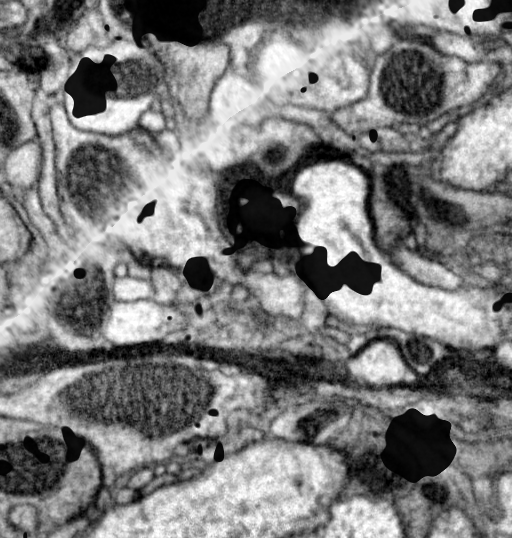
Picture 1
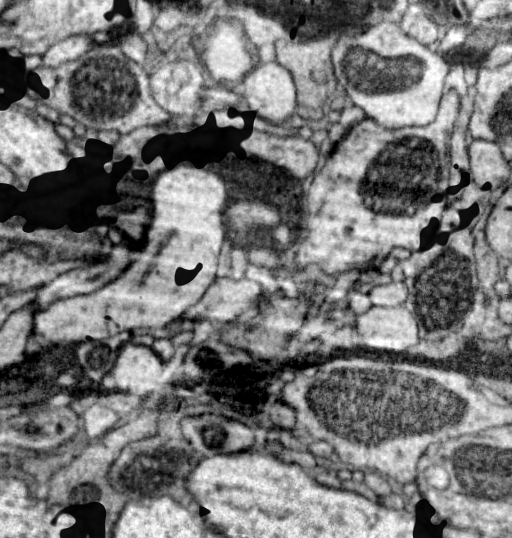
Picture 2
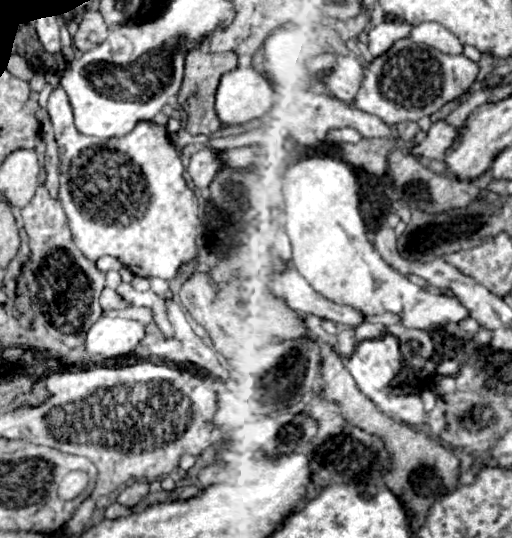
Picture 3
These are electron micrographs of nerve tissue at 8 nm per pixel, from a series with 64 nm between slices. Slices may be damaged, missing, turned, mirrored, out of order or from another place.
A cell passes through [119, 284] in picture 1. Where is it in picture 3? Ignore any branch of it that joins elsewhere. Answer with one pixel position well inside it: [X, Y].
[110, 301]

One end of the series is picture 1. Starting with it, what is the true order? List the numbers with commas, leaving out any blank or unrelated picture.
1, 2, 3

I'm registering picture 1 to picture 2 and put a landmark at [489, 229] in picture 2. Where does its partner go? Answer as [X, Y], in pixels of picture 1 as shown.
[15, 235]

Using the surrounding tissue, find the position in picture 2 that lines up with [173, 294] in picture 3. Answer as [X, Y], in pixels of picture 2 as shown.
[337, 285]

